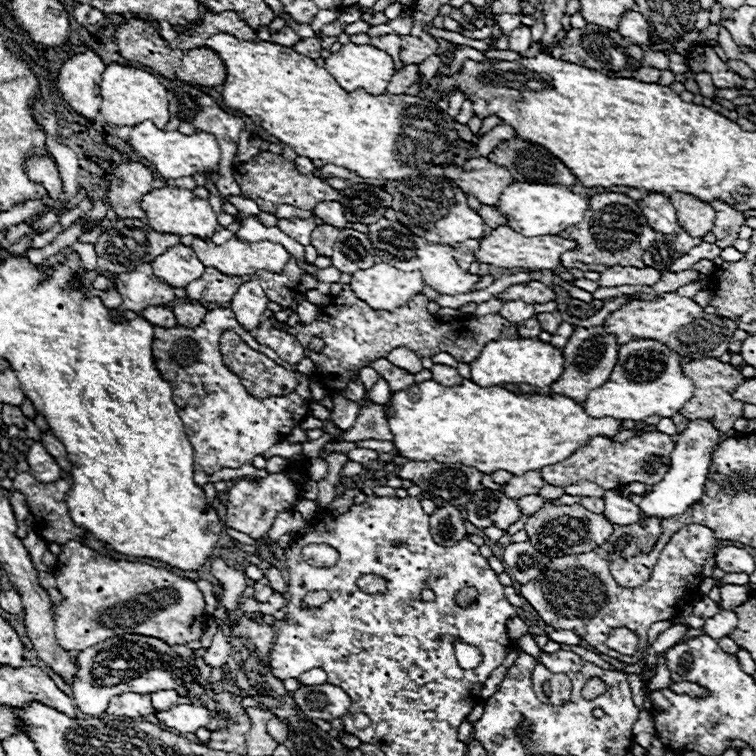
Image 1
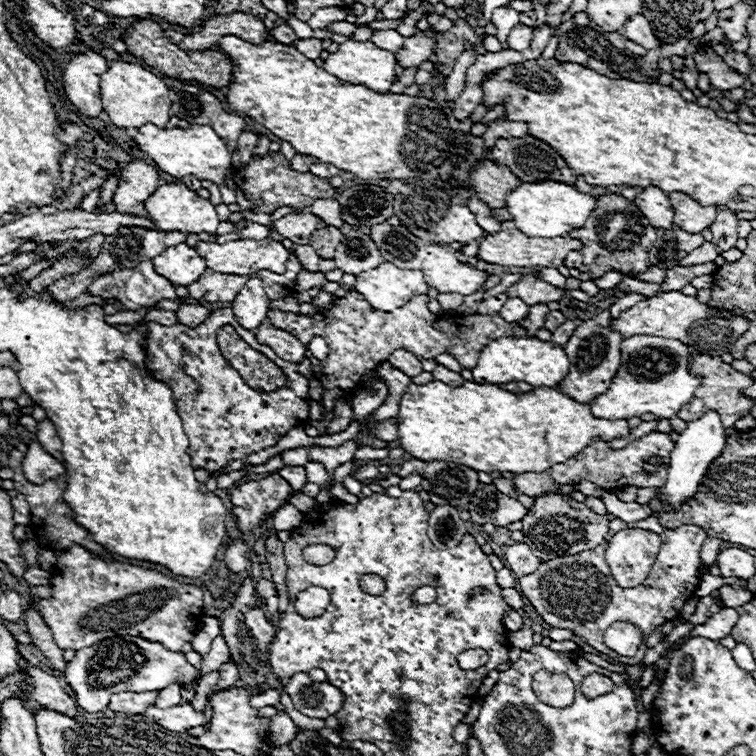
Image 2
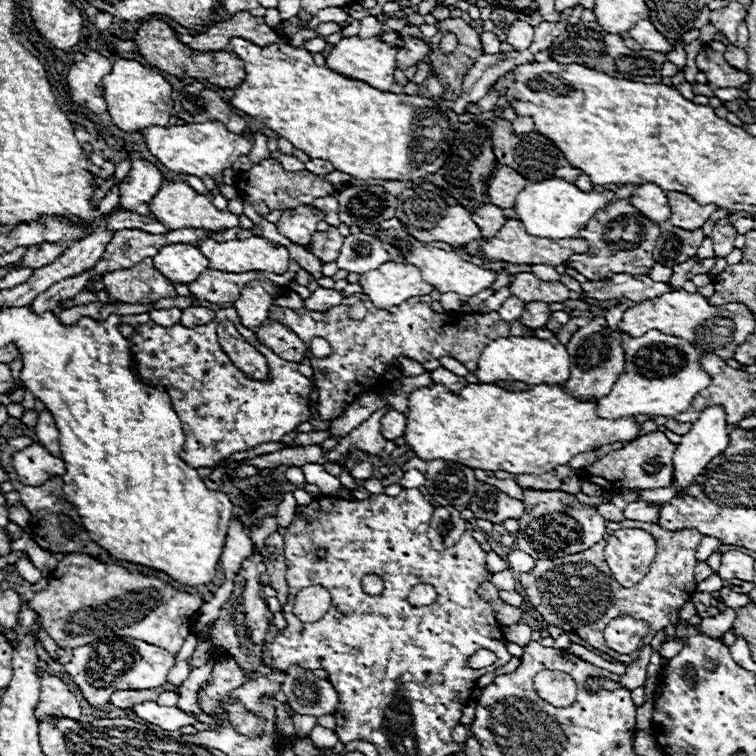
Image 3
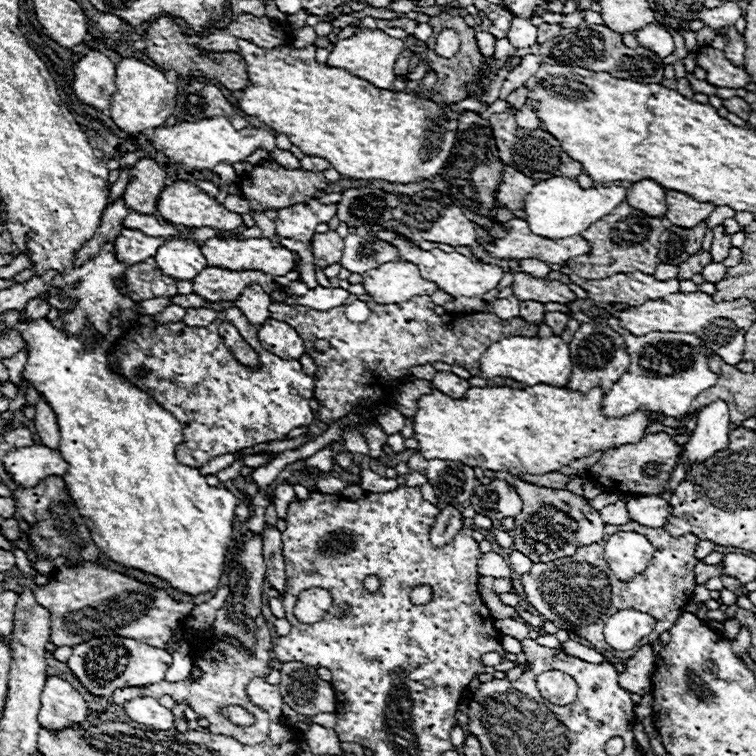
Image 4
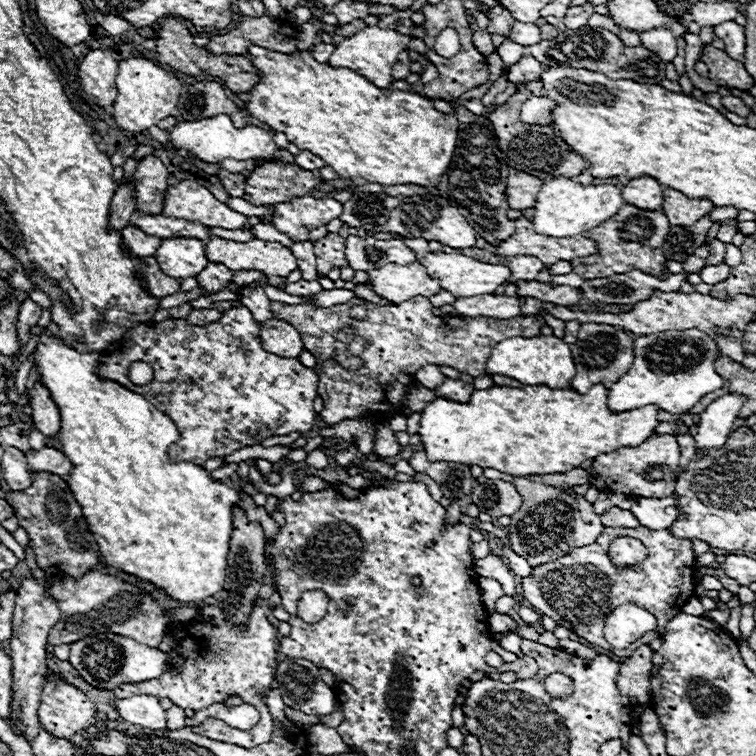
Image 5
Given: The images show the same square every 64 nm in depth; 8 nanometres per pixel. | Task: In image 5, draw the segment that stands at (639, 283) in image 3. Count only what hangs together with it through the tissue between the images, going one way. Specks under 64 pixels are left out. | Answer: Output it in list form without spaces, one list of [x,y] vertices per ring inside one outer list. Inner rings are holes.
[[[632,270],[626,274],[614,274],[610,278],[584,280],[580,290],[592,302],[602,304],[636,304],[650,298],[656,290],[680,290],[686,282],[686,274],[674,274],[664,280]]]

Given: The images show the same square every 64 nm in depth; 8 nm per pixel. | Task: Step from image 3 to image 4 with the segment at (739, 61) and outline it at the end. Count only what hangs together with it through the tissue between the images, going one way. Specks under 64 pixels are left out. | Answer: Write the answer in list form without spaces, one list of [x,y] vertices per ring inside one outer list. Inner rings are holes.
[[[732,26],[730,30],[718,30],[718,34],[726,34],[728,40],[726,40],[726,48],[724,48],[724,54],[730,62],[734,62],[734,66],[742,66],[744,68],[744,40],[738,36],[736,28]]]

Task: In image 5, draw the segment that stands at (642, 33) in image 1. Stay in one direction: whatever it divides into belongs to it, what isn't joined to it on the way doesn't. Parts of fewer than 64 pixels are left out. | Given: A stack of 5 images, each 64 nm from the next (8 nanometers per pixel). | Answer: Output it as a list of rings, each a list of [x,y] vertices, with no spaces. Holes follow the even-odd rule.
[[[654,28],[648,32],[640,32],[642,46],[656,52],[662,60],[674,60],[676,56],[676,38],[668,28]]]

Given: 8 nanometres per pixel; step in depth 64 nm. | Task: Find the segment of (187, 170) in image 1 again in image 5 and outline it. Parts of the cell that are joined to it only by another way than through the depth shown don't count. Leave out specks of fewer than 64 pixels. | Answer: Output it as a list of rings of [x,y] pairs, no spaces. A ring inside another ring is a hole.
[[[218,114],[214,118],[204,118],[196,122],[180,122],[172,130],[166,130],[168,142],[180,152],[192,152],[196,158],[208,164],[216,164],[224,158],[232,160],[248,160],[248,158],[260,158],[260,160],[270,160],[278,146],[272,140],[272,134],[256,128],[256,126],[244,126],[244,128],[234,128],[230,116]]]

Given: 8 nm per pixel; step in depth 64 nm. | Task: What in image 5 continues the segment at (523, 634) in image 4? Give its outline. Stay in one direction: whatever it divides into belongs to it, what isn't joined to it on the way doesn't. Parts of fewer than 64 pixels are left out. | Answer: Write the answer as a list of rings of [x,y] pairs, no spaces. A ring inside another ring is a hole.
[[[490,614],[490,628],[492,632],[498,632],[498,634],[506,634],[506,632],[514,632],[518,628],[516,620],[512,620],[510,616],[506,614]]]

